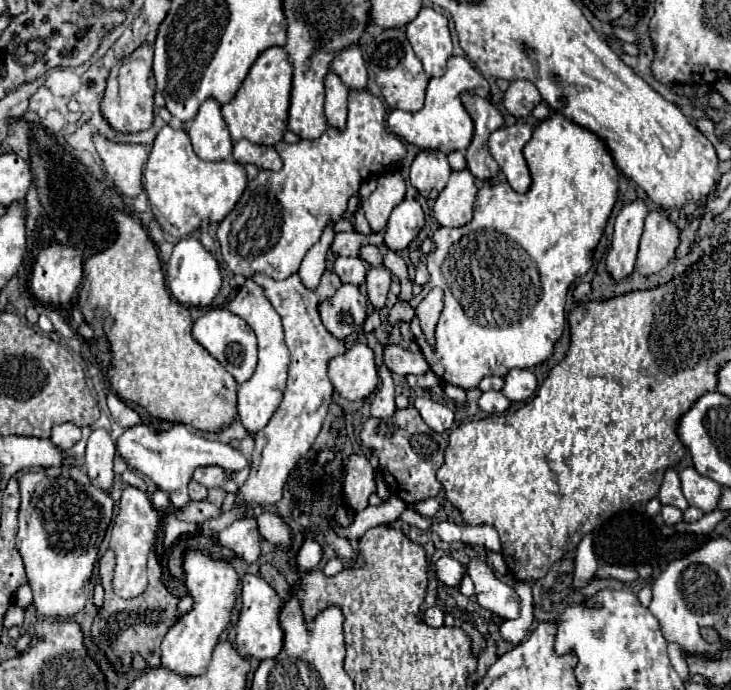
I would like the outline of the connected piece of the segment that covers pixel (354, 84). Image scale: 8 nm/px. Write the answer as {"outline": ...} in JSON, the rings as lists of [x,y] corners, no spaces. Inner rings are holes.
{"outline":[[[356,44],[346,46],[332,60],[330,68],[342,78],[342,82],[348,88],[354,88],[354,90],[364,90],[366,88],[366,80],[368,80],[368,76],[366,76],[366,64],[364,64],[360,48]]]}

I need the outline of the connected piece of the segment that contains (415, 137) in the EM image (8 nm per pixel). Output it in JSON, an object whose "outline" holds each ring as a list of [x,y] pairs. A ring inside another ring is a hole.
{"outline":[[[452,56],[448,60],[448,70],[440,78],[432,78],[426,90],[426,104],[418,112],[402,112],[402,110],[392,110],[388,116],[388,128],[400,136],[402,140],[418,146],[418,148],[428,148],[428,150],[440,150],[444,154],[450,154],[454,150],[464,152],[472,140],[472,120],[468,112],[464,110],[460,102],[460,94],[472,90],[471,92],[482,98],[490,98],[490,85],[488,80],[470,64],[468,58],[462,56]]]}

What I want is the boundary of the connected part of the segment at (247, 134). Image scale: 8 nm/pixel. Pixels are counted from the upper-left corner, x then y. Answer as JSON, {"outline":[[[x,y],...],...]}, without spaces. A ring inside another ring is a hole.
{"outline":[[[272,46],[260,52],[236,96],[222,106],[222,116],[230,128],[230,136],[234,142],[246,138],[250,142],[270,146],[282,140],[284,132],[288,130],[292,76],[294,68],[288,60],[288,52],[282,46]]]}

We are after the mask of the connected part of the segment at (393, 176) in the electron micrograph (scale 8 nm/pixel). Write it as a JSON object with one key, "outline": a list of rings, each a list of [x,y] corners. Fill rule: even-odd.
{"outline":[[[388,172],[378,178],[376,190],[362,204],[364,216],[372,226],[372,230],[380,232],[388,224],[388,218],[392,210],[402,202],[404,192],[406,192],[406,184],[400,172]]]}

